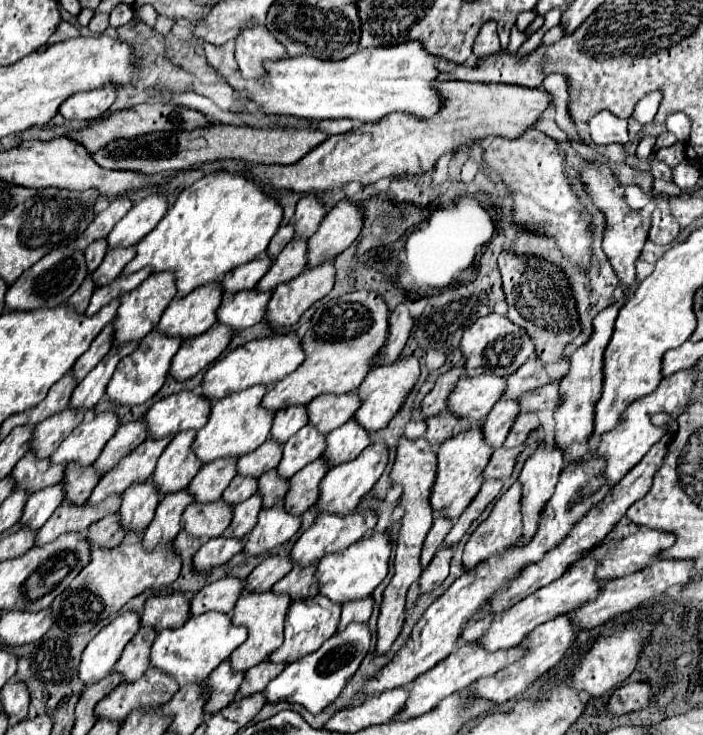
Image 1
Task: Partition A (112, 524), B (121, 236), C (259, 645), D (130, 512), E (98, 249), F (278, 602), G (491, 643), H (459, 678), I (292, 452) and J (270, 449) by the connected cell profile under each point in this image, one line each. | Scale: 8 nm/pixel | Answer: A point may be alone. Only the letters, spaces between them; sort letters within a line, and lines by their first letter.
A
B
C F
D
E
G
H
I
J

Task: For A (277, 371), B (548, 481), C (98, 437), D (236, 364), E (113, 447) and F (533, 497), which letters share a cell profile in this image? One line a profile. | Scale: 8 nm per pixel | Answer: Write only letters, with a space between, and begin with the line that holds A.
A D
B F
C
E

